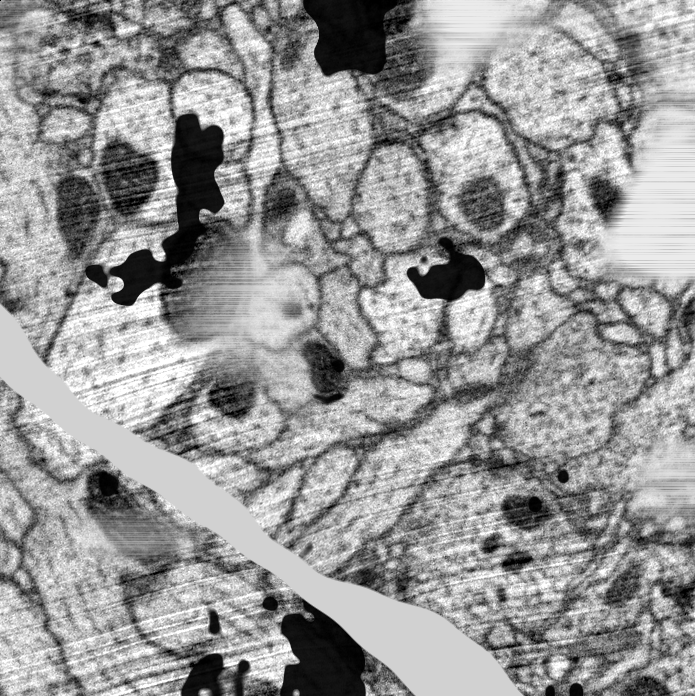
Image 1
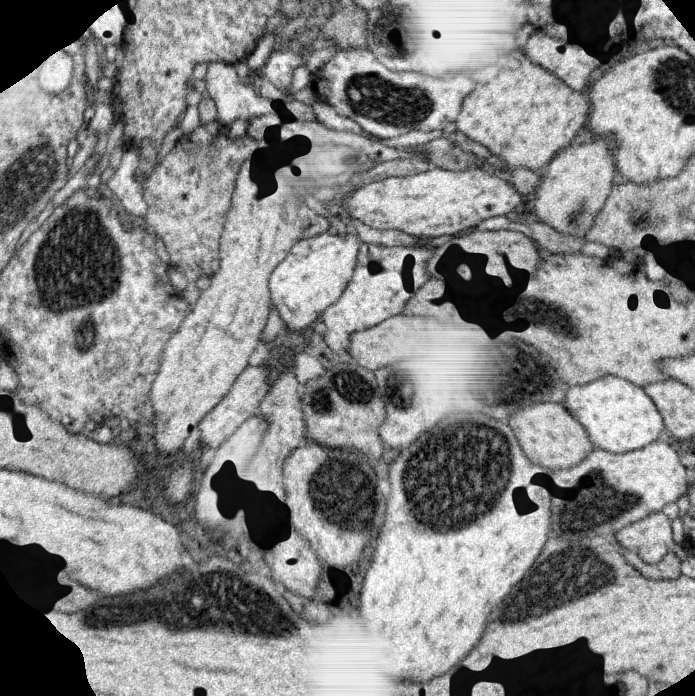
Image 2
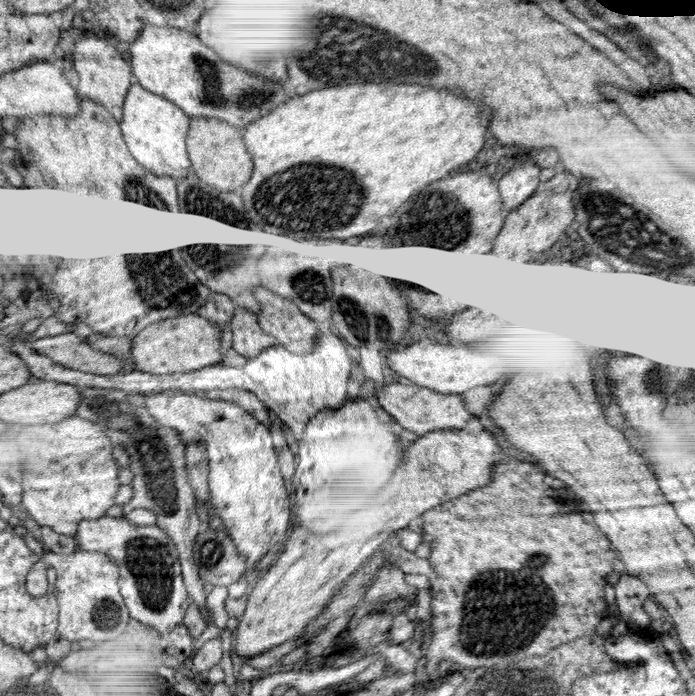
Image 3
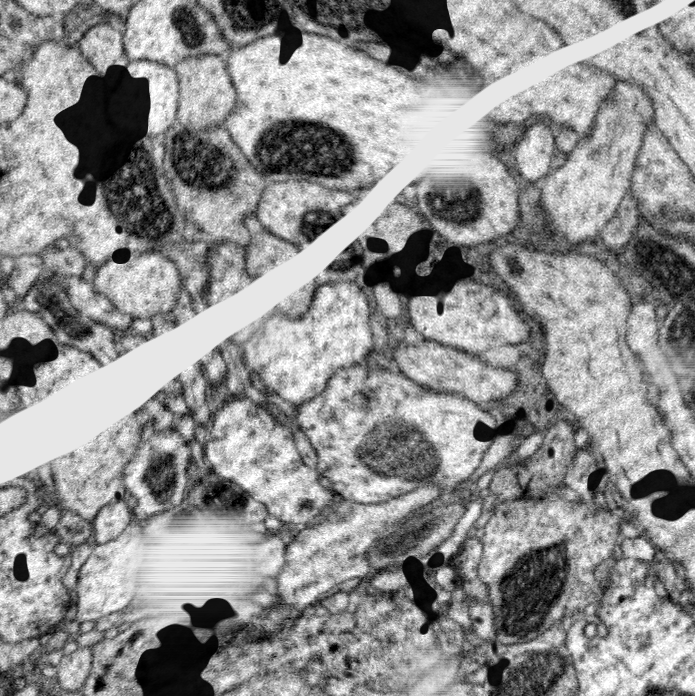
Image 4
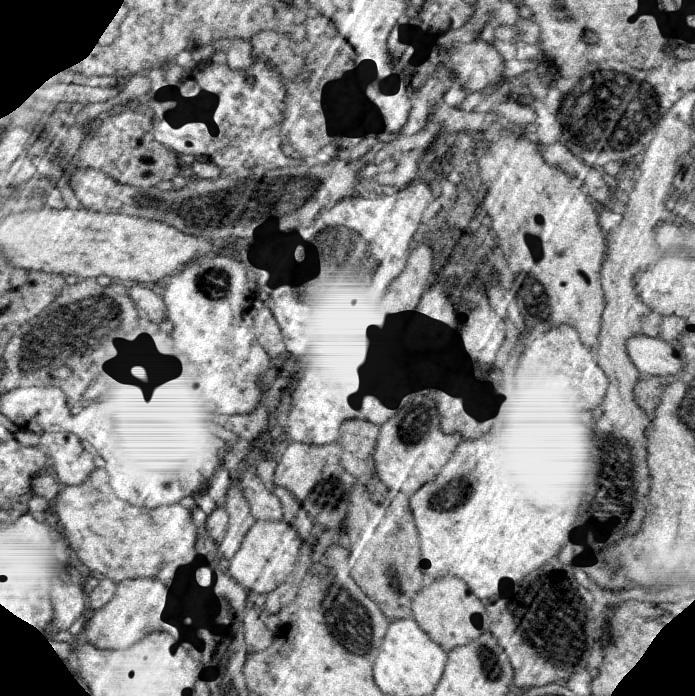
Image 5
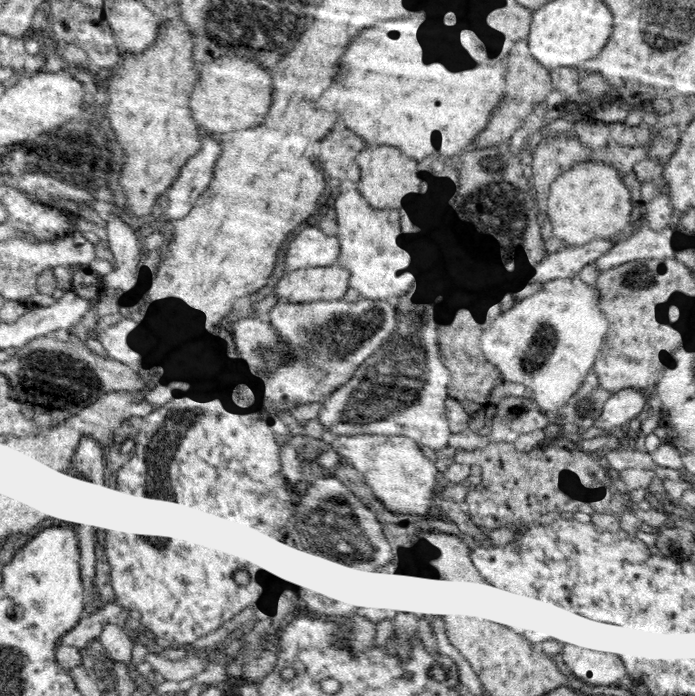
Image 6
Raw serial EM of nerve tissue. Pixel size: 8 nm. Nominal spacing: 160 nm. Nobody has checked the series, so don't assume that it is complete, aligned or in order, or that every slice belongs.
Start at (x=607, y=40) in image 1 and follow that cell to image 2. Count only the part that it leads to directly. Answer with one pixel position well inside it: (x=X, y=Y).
(x=574, y=64)

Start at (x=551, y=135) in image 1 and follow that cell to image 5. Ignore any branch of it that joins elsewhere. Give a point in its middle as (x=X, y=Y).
(x=120, y=541)

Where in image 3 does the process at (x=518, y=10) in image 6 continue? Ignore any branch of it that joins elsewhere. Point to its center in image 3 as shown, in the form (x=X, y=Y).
(x=215, y=149)

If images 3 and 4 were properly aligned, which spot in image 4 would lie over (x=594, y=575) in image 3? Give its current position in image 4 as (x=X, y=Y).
(x=604, y=549)

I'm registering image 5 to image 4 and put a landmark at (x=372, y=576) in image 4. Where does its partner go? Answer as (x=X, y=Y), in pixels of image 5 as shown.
(x=175, y=203)

